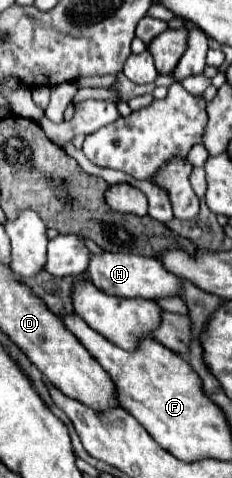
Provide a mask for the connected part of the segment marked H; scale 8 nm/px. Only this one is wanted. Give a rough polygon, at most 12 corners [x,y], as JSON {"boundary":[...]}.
{"boundary":[[90,253],[92,283],[116,297],[174,297],[156,257]]}

